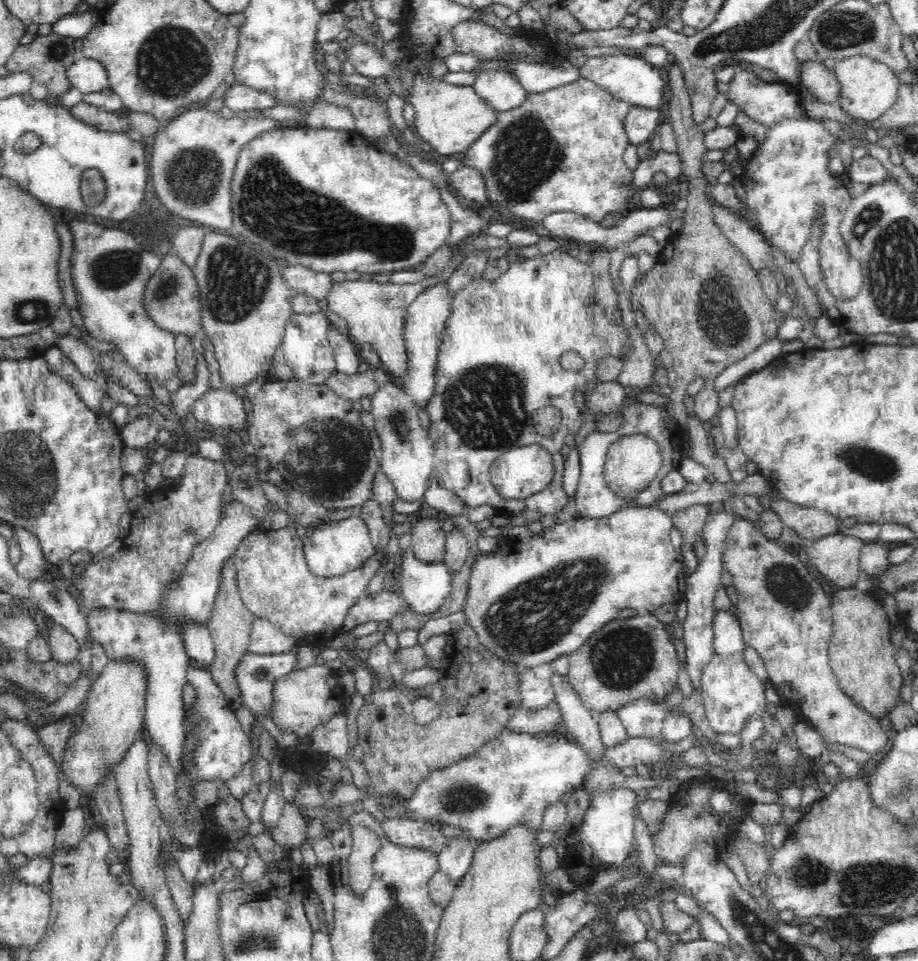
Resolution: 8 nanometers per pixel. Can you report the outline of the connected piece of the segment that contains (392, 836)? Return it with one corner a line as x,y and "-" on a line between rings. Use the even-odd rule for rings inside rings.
394,818
384,819
381,825
390,842
396,845
428,850
437,856
449,845
448,838
428,821

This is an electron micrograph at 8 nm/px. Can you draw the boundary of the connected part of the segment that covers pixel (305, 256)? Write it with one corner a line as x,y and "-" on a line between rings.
283,127
270,129
260,134
254,141
248,142
241,150
233,172
230,188
232,196
233,225
232,237
249,242
260,249
262,253
275,258
282,263
300,265
317,273
358,272
359,274
395,273
414,270
423,260
426,260
449,237
452,226
450,209
441,199
439,189
428,179
422,178
408,164
402,163
396,156
384,150
374,148
372,141
362,137
355,130
340,132
340,130
317,130
312,127

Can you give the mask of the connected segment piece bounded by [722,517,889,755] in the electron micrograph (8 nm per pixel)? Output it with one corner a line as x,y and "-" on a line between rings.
738,517
731,524
722,564
733,576
738,593
735,606
745,646
756,650
764,661
769,682
780,695
779,706
790,707
800,721
808,722
828,743
876,754
886,748
888,732
839,688
829,661
831,598
800,559
785,551
782,543
767,539
750,519

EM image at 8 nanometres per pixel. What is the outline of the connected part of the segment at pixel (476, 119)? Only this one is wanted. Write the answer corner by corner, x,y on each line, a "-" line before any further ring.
422,72
416,76
411,95
405,102
414,106
413,130
416,137
434,148
438,159
461,156
497,120
496,107
478,94
473,85
452,85
438,78
432,80

